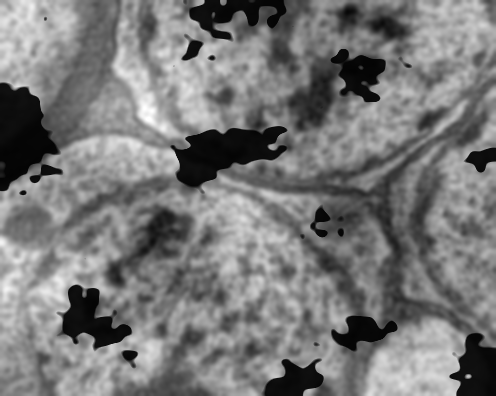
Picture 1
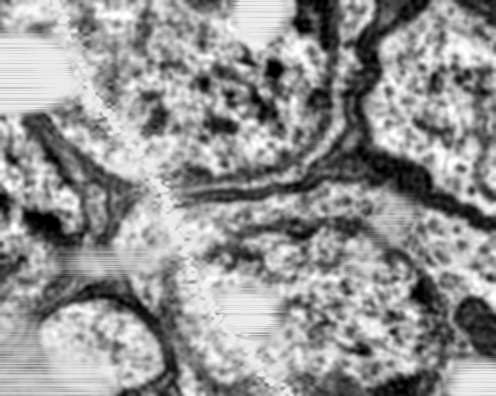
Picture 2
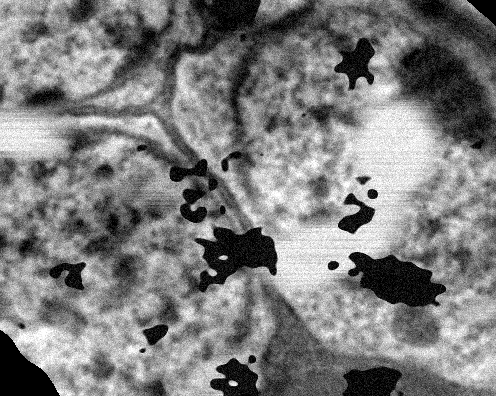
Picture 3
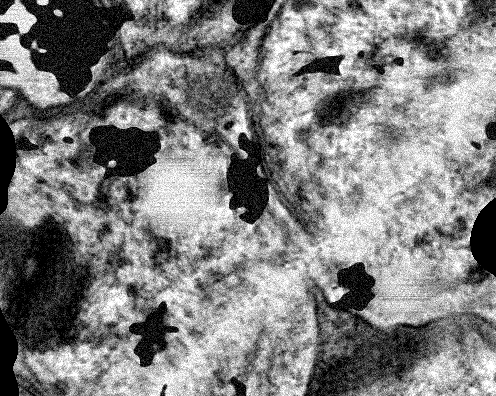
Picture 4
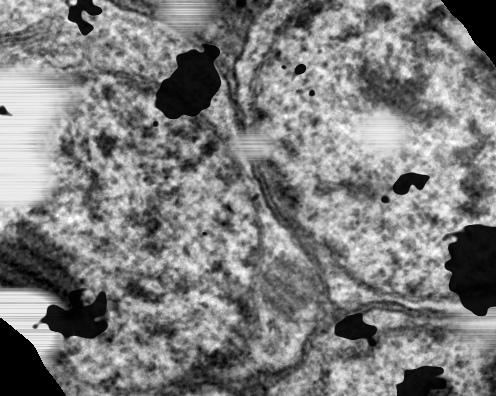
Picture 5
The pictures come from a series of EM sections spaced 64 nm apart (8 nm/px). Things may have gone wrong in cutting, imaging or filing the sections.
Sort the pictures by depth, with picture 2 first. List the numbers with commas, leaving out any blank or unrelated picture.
2, 3, 1, 4, 5

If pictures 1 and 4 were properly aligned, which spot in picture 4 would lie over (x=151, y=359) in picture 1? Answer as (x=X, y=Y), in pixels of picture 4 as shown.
(x=107, y=298)

